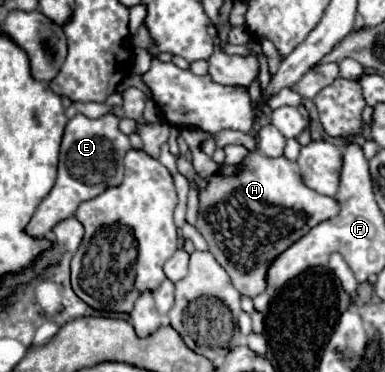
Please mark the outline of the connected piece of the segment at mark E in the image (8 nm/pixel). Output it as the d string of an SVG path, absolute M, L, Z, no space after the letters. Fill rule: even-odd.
M76 114L68 120L64 130L64 140L60 148L60 164L58 164L58 180L50 194L36 208L26 232L30 236L46 236L60 220L74 216L80 202L90 200L102 194L106 188L118 186L124 176L124 154L130 150L128 136L118 130L118 118L114 114L106 114L102 118L90 120L82 114Z

